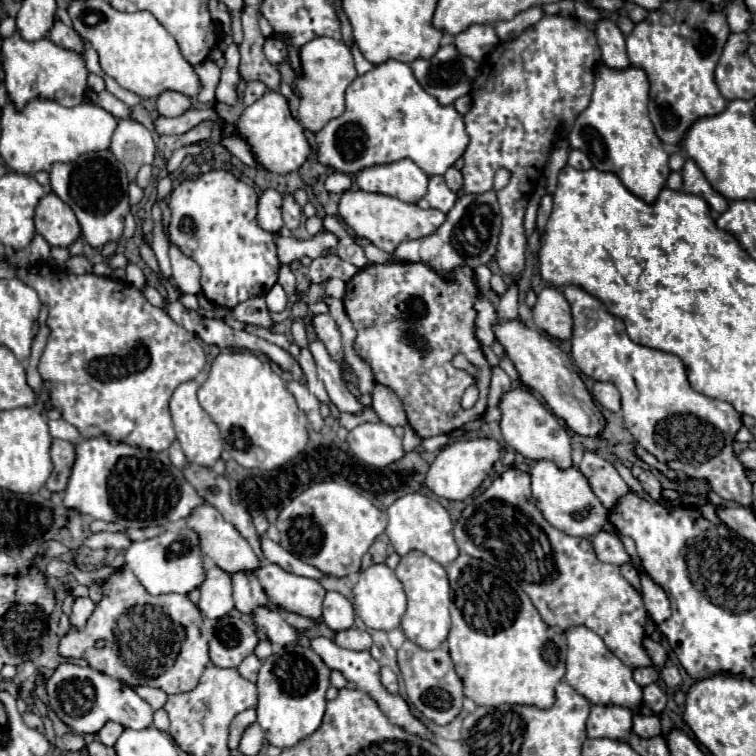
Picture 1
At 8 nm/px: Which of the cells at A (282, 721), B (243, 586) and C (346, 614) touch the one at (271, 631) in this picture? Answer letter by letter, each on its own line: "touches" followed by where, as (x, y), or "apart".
A: touches (286, 644)
B: touches (266, 605)
C: apart

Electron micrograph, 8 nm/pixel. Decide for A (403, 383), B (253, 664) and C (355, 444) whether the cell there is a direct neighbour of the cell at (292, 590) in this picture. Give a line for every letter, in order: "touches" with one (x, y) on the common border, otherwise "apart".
A: apart
B: apart
C: apart

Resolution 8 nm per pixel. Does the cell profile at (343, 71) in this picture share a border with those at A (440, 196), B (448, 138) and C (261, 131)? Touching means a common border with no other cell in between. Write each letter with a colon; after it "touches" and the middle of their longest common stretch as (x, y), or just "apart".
A: apart
B: touches (344, 106)
C: touches (301, 123)

